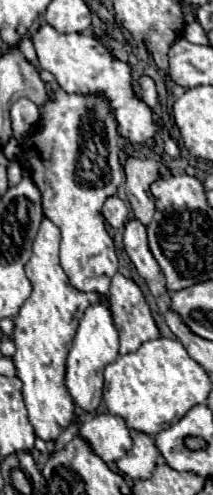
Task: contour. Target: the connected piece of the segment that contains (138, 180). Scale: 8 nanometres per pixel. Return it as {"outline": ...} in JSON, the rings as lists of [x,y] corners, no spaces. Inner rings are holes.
{"outline":[[[127,156],[123,168],[125,168],[125,176],[127,176],[125,194],[133,208],[133,214],[143,224],[149,224],[151,216],[155,214],[155,202],[149,192],[149,186],[151,186],[151,182],[155,182],[159,178],[157,162],[151,158]]]}

